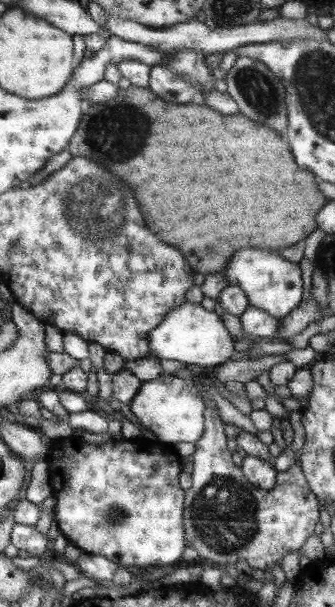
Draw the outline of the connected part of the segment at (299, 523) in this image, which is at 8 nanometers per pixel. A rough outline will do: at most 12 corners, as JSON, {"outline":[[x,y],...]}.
{"outline":[[207,405],[186,491],[187,546],[264,570],[319,520],[301,464],[247,480]]}

